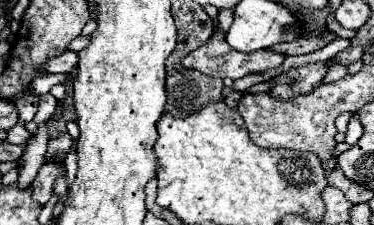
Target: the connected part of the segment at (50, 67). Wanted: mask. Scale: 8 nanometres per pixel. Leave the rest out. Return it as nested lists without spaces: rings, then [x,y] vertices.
[[[63,52],[61,56],[53,58],[53,60],[47,60],[43,70],[45,74],[67,74],[71,72],[73,68],[77,68],[77,54],[75,52]]]

